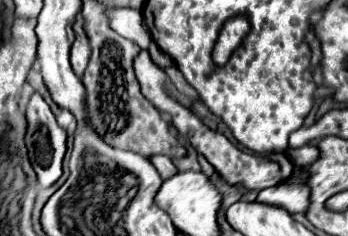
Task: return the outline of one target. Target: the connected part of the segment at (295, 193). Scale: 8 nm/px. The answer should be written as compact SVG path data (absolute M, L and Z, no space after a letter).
M286 183L262 189L256 197L260 203L284 207L291 214L304 213L310 204L309 187L286 187Z

